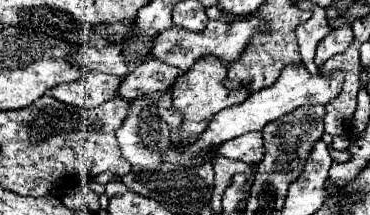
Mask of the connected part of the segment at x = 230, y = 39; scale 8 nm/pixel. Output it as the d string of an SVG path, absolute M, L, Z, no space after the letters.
M251 16L251 20L241 18L241 20L235 20L231 24L227 24L223 20L209 20L207 28L203 28L201 32L191 32L191 30L185 30L185 28L173 24L171 28L155 34L153 44L151 44L149 50L157 60L161 60L165 64L171 64L171 66L177 66L181 70L189 70L191 64L195 64L195 60L199 60L207 54L213 54L213 56L221 58L223 64L229 64L231 60L237 60L239 54L243 54L243 48L247 46L249 38L255 32L261 32L261 30L267 30L267 26L257 16Z

